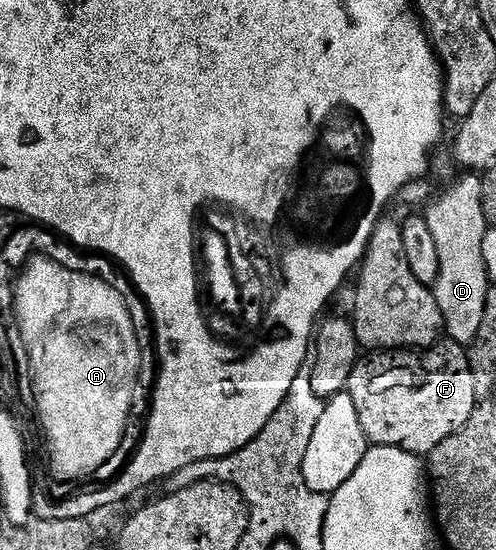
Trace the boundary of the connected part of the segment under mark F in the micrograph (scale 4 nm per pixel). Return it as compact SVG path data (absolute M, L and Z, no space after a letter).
M446 344L426 351L375 351L357 361L345 392L357 407L361 427L371 445L397 447L407 453L430 455L436 447L445 443L445 439L457 435L457 431L469 423L469 415L473 415L475 406L475 376L471 370L471 359L464 346Z

